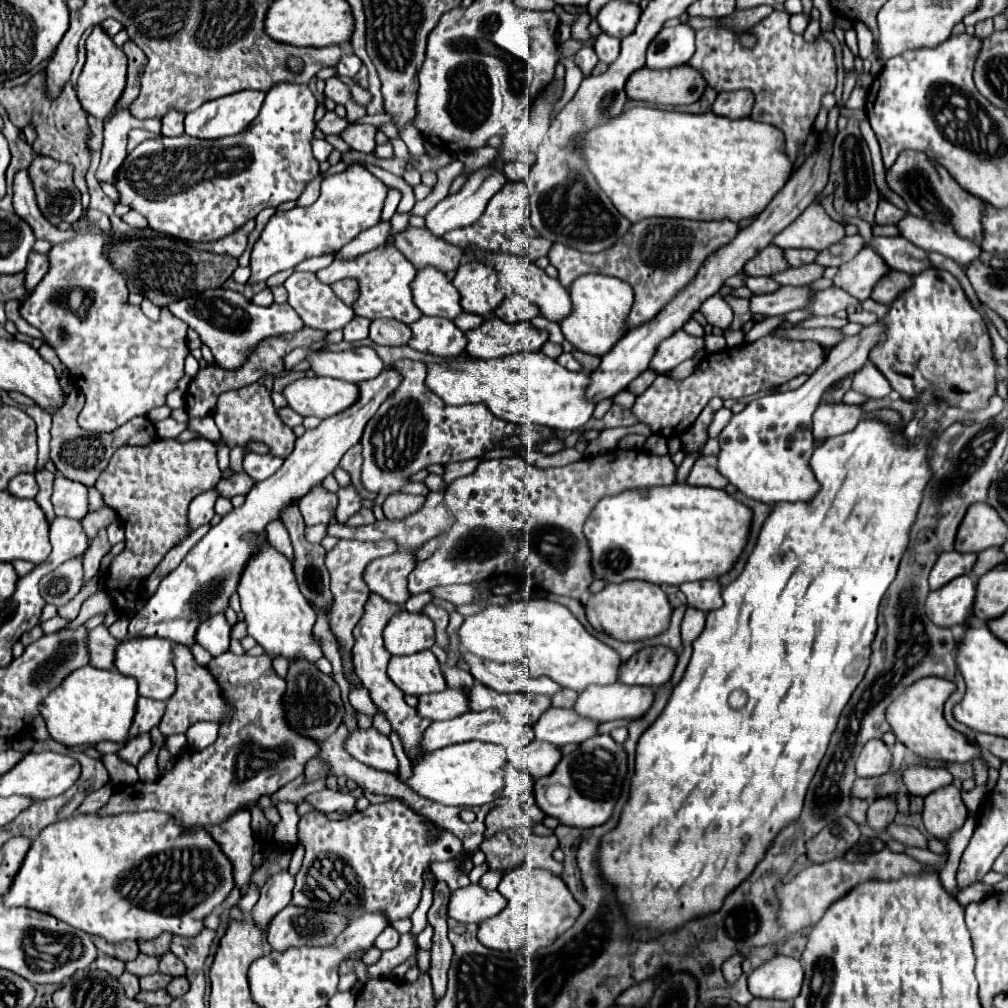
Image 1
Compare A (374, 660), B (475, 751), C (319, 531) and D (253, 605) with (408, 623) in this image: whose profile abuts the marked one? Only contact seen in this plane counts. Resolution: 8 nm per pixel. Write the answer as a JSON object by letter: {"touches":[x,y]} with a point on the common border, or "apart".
{"A":{"touches":[382,633]},"B":"apart","C":"apart","D":"apart"}

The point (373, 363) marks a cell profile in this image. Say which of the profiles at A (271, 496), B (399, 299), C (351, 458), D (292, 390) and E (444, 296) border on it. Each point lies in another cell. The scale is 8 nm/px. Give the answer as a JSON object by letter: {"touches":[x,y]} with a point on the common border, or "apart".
{"A":{"touches":[372,377]},"B":"apart","C":"apart","D":{"touches":[337,378]},"E":"apart"}

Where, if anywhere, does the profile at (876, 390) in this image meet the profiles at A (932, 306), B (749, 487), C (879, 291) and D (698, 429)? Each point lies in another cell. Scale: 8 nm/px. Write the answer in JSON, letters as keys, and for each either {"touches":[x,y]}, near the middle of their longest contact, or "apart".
{"A":{"touches":[882,374]},"B":{"touches":[860,367]},"C":"apart","D":"apart"}

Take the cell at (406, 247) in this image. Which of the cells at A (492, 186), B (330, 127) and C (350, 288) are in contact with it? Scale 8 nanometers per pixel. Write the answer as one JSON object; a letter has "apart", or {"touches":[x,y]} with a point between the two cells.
{"A":{"touches":[432,232]},"B":"apart","C":"apart"}

